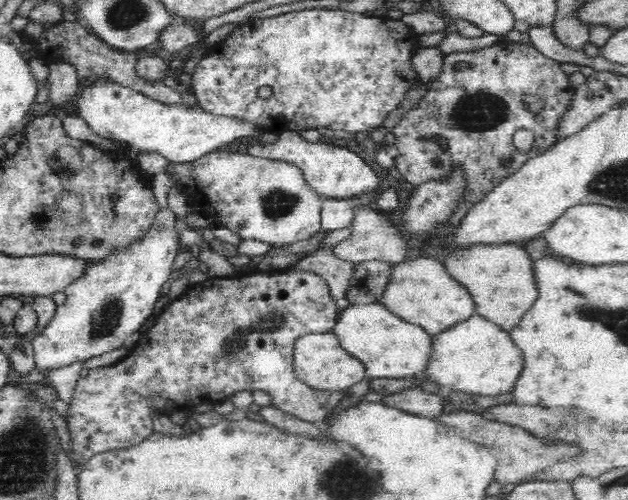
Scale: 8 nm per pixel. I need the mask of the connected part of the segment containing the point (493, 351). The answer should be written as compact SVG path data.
M476 314L430 336L430 357L423 369L443 391L492 396L512 392L520 371L522 354L512 344L509 333Z

